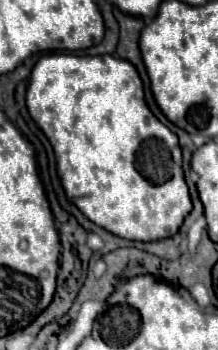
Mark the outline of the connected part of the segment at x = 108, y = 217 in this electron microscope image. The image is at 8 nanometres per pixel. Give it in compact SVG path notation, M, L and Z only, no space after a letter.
M47 54L31 70L25 104L29 116L55 146L61 186L83 216L125 240L165 240L179 230L183 218L193 208L183 178L179 140L147 108L143 98L143 82L131 62L109 54Z

